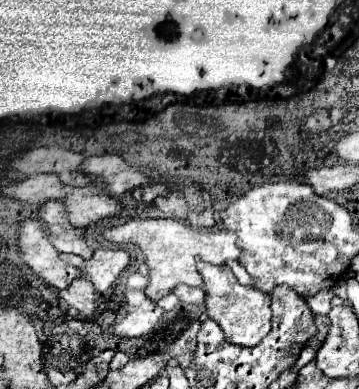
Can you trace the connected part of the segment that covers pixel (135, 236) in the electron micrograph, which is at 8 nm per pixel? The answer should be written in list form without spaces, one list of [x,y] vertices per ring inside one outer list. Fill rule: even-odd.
[[[132,219],[116,227],[106,227],[104,231],[106,241],[112,243],[134,243],[146,257],[146,265],[150,267],[150,285],[146,287],[146,295],[152,301],[162,299],[172,291],[172,271],[168,271],[168,259],[176,259],[176,285],[190,285],[202,287],[202,277],[196,269],[196,257],[210,261],[214,265],[226,265],[228,259],[240,259],[240,249],[236,245],[236,233],[228,233],[222,229],[188,229],[176,219]]]

